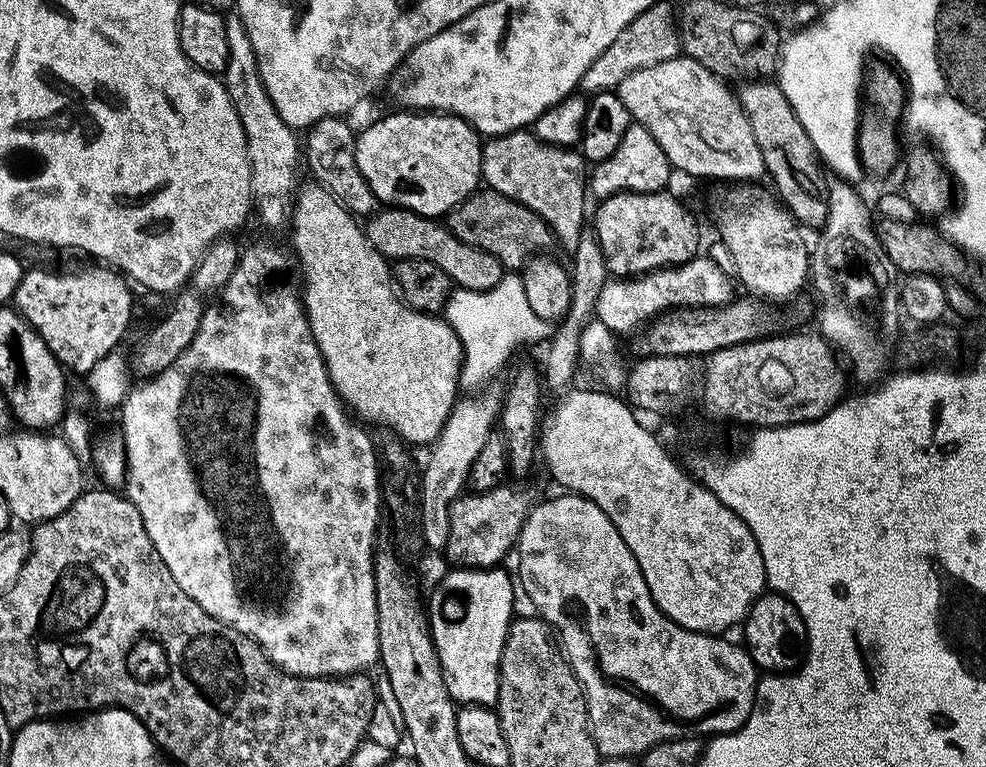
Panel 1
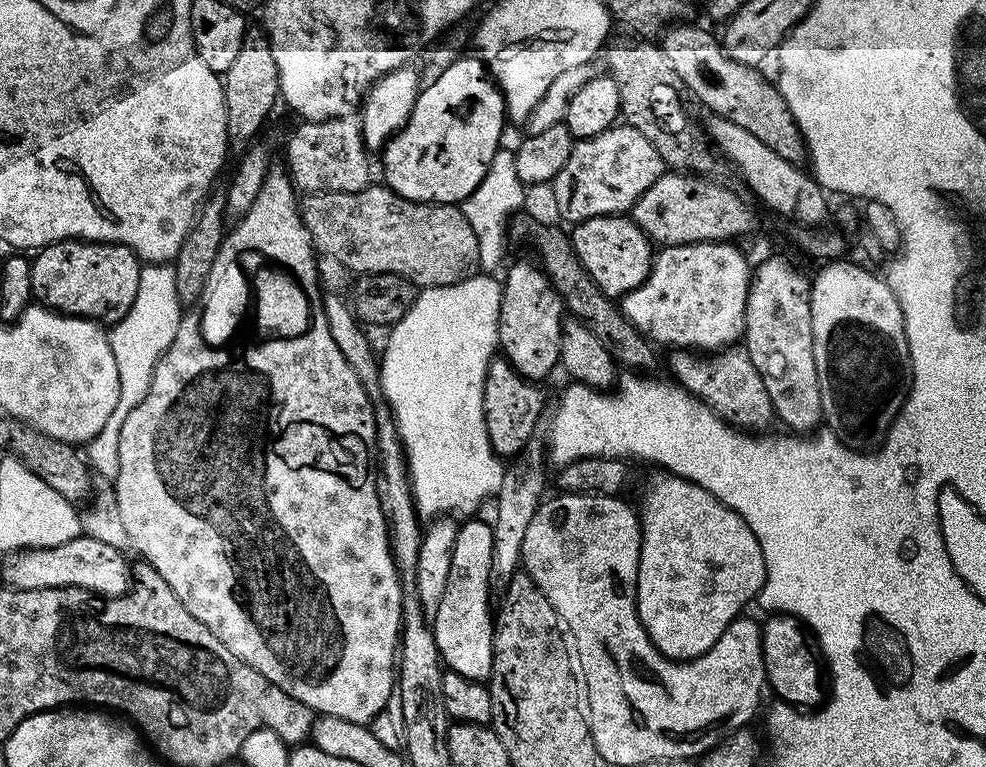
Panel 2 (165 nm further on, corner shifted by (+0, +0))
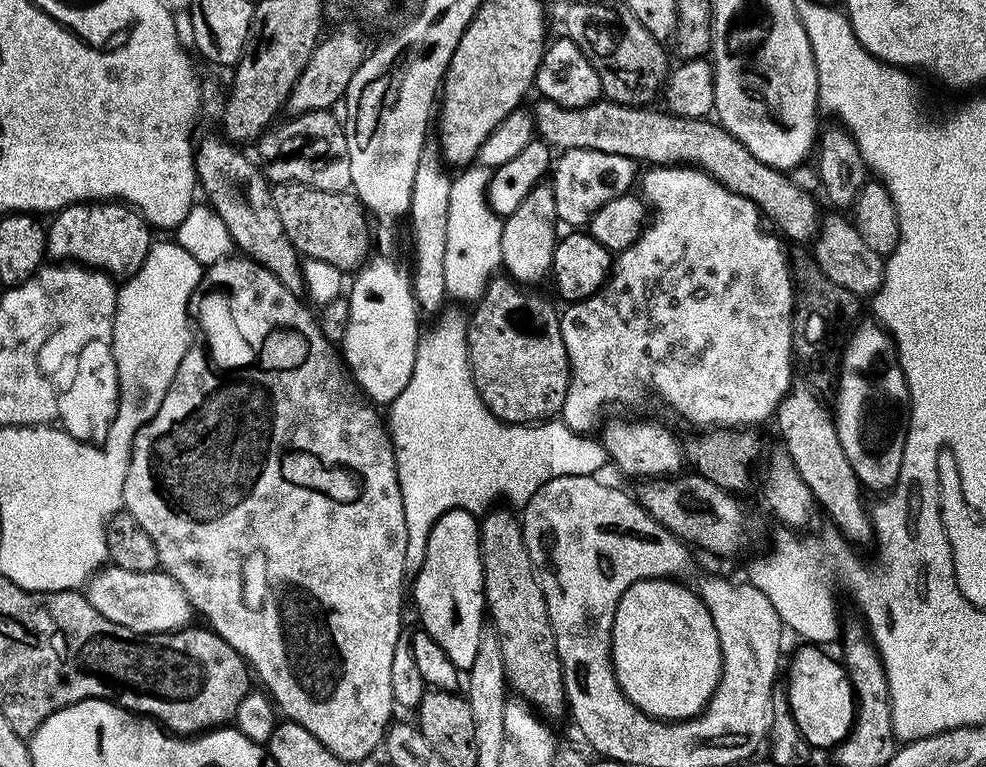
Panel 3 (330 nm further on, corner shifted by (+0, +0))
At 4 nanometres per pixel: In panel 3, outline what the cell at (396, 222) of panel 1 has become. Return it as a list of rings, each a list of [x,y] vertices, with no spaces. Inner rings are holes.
[[[278,184],[272,188],[272,201],[286,238],[301,257],[330,262],[344,274],[359,269],[369,259],[370,220],[351,191],[327,192],[305,184]]]

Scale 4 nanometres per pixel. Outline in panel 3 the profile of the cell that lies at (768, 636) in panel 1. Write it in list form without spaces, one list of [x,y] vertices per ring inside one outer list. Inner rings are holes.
[[[804,642],[799,646],[801,648],[792,656],[792,665],[788,668],[788,685],[786,685],[792,717],[802,734],[802,738],[806,738],[806,742],[813,749],[827,748],[827,750],[832,750],[850,735],[853,720],[856,717],[857,703],[853,695],[851,680],[847,676],[847,670],[843,663],[837,657],[835,660],[834,657],[827,656],[824,653],[827,651],[823,647],[811,642]]]

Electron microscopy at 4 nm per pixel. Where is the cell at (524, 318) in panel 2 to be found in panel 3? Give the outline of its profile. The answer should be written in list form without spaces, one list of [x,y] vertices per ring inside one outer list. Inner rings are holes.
[[[541,182],[526,194],[514,214],[503,217],[501,226],[501,265],[503,271],[517,284],[525,286],[539,285],[539,280],[549,279],[554,250],[558,239],[558,206],[554,206],[554,190],[551,183]]]

